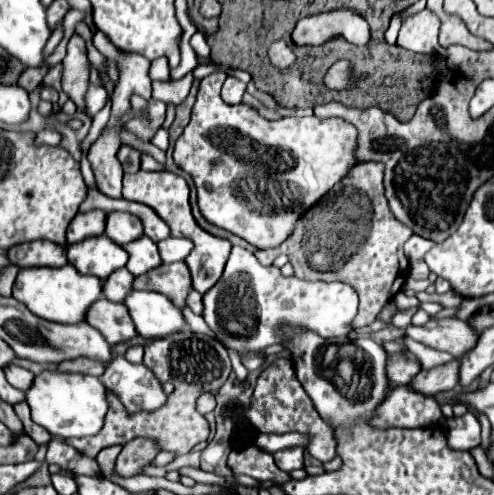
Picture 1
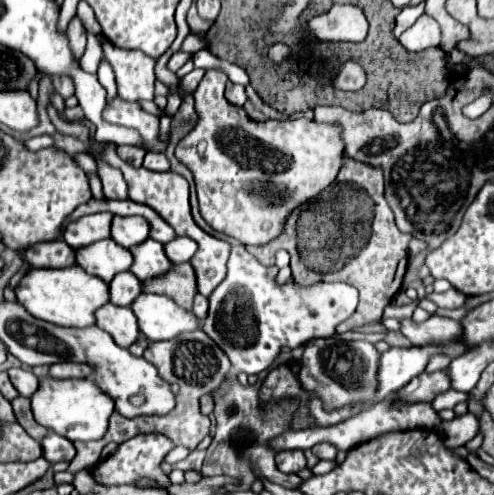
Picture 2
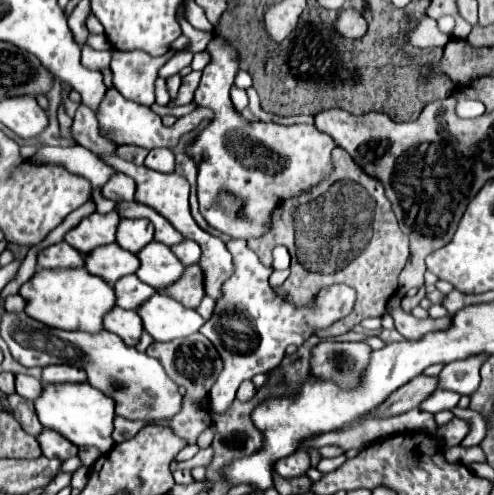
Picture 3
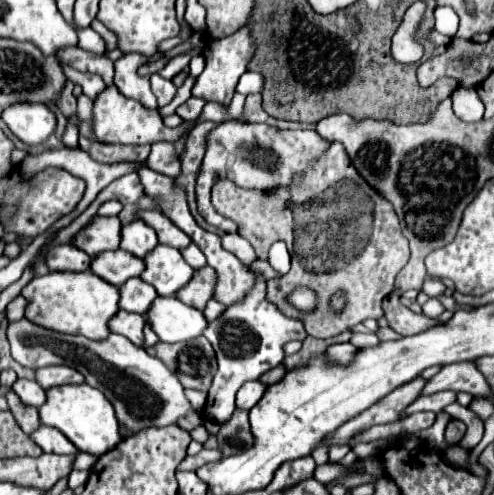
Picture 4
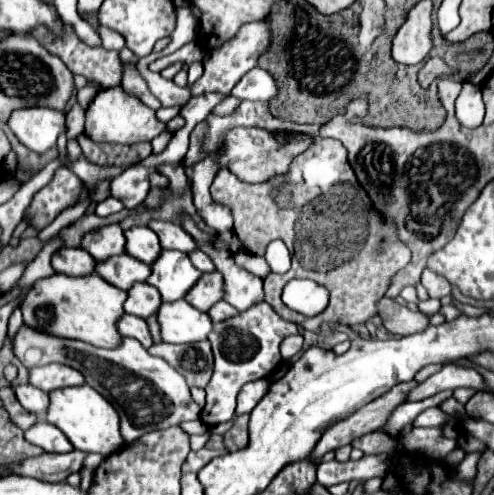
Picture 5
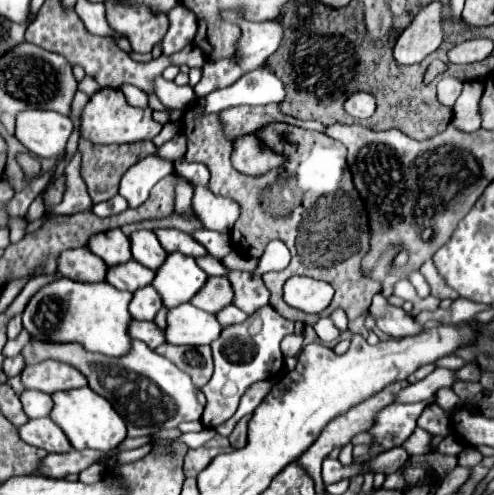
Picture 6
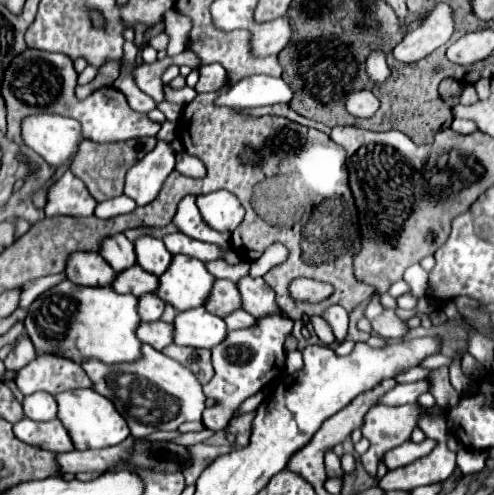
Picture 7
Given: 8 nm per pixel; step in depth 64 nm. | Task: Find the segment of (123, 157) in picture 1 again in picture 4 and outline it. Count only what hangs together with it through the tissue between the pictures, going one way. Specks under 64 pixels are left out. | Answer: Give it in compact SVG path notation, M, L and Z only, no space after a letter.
M80 136L80 148L88 152L94 160L104 164L116 164L122 160L146 160L150 154L150 146L122 146L122 144L102 144L90 138Z

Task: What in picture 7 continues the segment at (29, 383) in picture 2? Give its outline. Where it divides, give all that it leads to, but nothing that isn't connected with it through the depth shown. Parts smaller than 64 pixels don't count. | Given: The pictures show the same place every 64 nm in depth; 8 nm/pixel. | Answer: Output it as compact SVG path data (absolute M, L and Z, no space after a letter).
M38 392L38 394L32 394L32 396L26 396L24 402L24 414L36 422L48 422L48 420L54 420L56 414L58 414L58 404L56 404L56 398L52 394L44 394L44 392Z

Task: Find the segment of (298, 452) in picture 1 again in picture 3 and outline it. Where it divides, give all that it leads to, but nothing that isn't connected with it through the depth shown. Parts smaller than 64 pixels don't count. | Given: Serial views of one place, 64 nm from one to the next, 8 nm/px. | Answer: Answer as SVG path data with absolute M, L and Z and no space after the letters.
M298 450L288 458L282 458L276 466L274 466L276 474L280 478L298 478L304 476L310 470L310 456L306 450Z

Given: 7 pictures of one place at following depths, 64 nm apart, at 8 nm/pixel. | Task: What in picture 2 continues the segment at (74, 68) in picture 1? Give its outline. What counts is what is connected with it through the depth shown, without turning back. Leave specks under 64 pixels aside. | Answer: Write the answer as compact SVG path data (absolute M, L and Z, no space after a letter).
M74 16L72 20L70 20L70 24L68 24L68 38L70 38L70 48L72 48L72 52L74 52L74 56L76 58L80 58L82 56L82 52L84 52L84 48L86 48L86 30L84 30L84 26L82 26L82 22L78 20L78 16Z

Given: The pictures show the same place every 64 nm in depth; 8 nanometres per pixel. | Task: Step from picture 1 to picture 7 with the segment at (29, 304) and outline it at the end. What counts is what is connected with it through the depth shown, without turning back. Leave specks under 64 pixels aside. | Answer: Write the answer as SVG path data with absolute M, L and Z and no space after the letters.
M66 280L32 302L24 328L38 354L62 356L78 364L92 358L104 364L124 364L142 356L142 342L136 336L140 322L136 296L118 294L112 288L78 286Z

